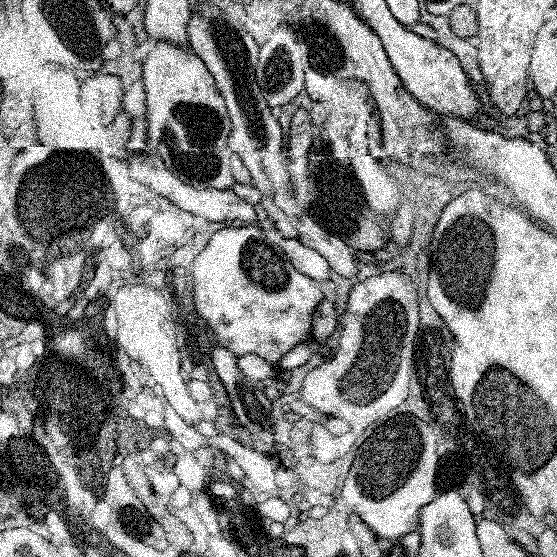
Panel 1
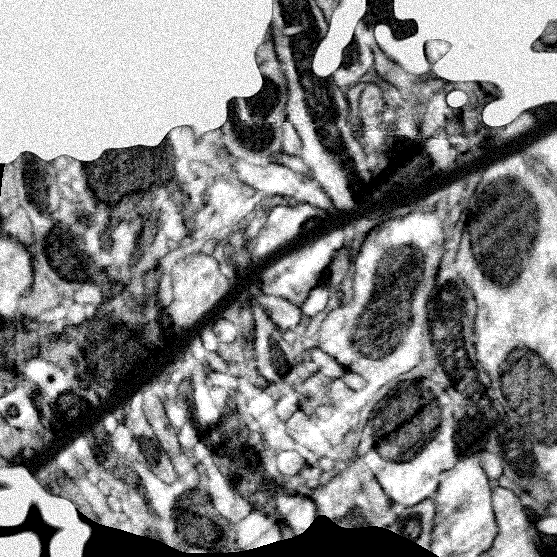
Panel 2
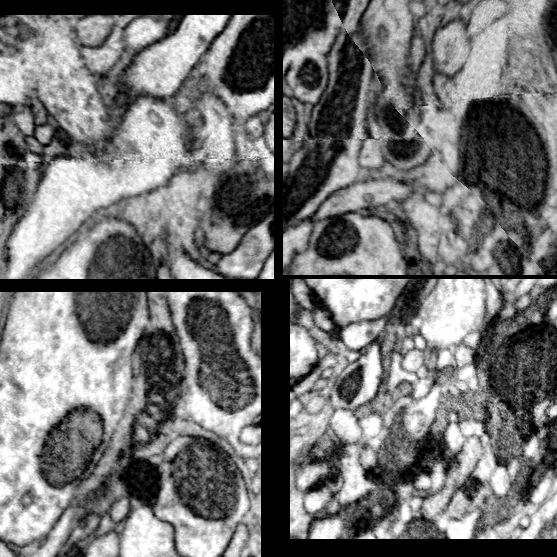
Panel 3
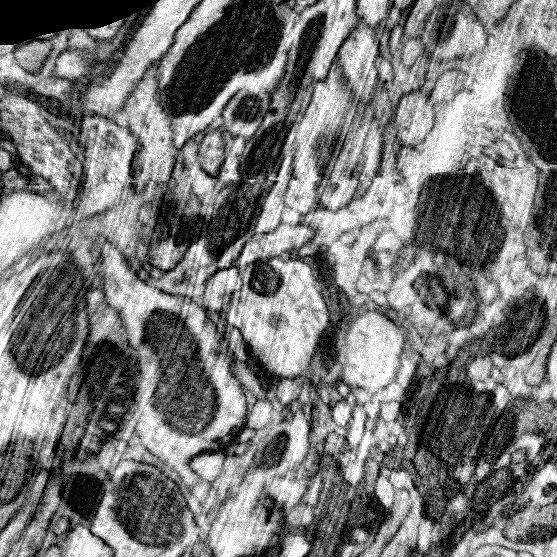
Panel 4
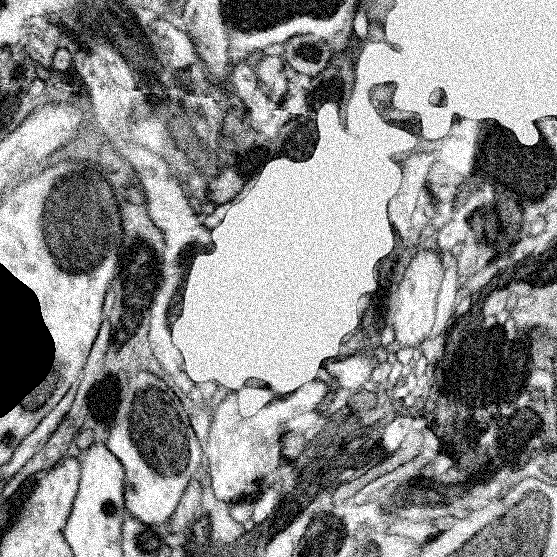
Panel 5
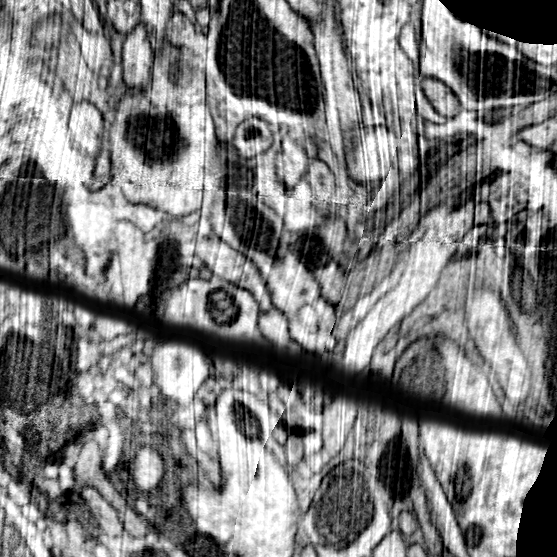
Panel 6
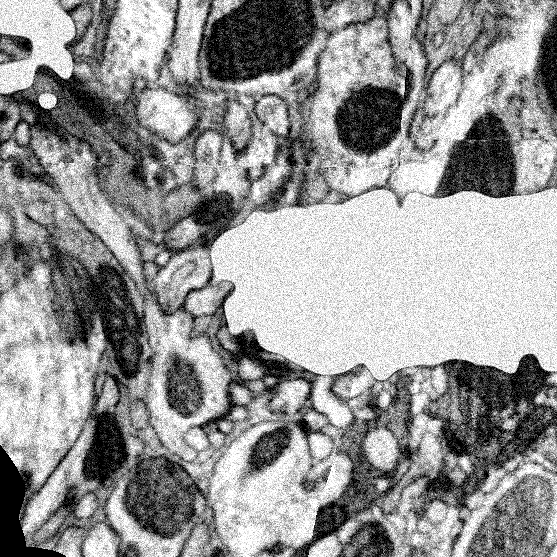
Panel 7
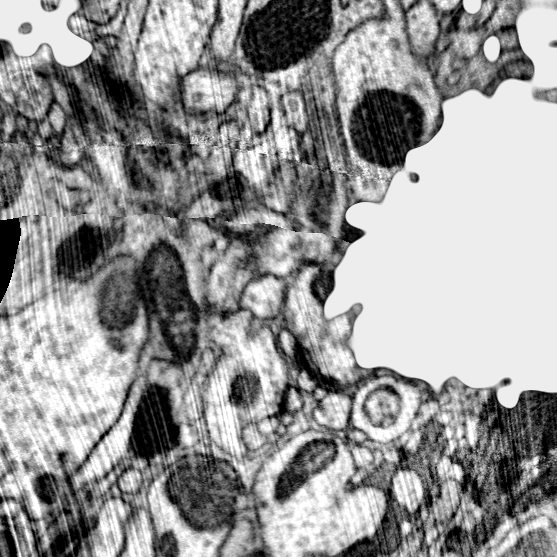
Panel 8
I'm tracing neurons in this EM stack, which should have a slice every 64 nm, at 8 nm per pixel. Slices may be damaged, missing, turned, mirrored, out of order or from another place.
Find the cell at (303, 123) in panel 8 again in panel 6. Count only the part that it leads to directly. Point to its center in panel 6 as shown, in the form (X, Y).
(253, 136)

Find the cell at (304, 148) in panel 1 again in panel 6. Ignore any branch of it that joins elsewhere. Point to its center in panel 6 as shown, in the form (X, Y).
(291, 161)

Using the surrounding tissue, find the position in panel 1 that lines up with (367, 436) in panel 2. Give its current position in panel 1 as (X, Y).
(350, 479)

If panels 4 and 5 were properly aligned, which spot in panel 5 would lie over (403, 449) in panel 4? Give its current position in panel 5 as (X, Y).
(424, 400)

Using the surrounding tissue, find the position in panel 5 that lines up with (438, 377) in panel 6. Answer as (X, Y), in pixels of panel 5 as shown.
(51, 212)

